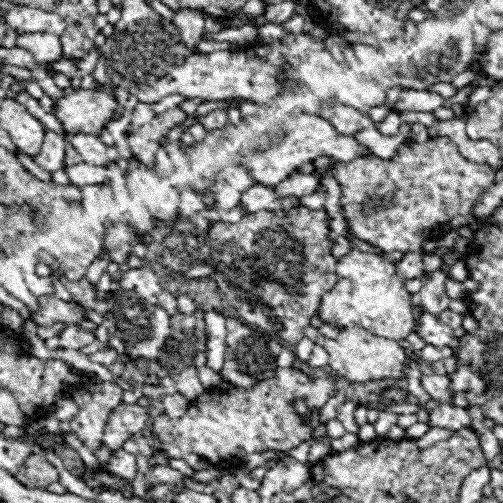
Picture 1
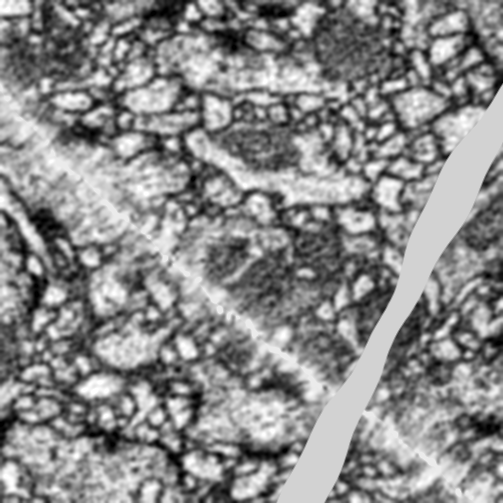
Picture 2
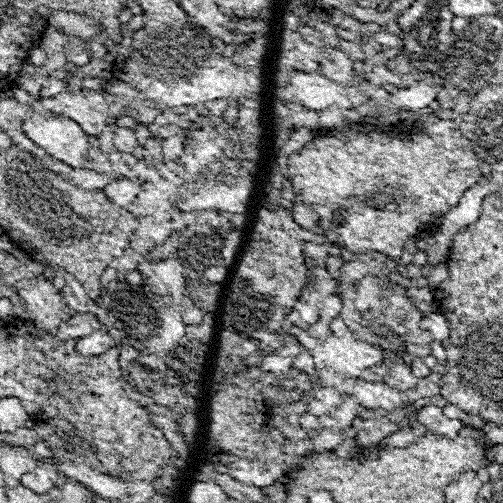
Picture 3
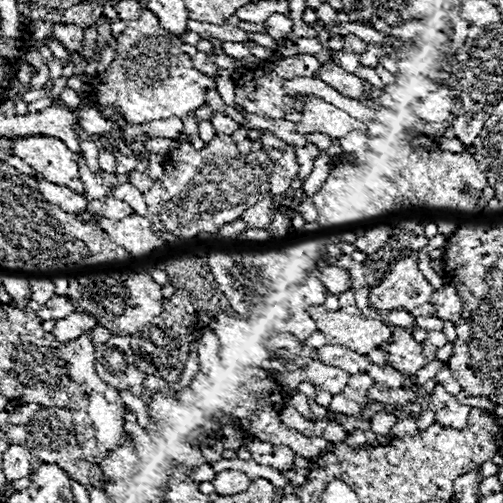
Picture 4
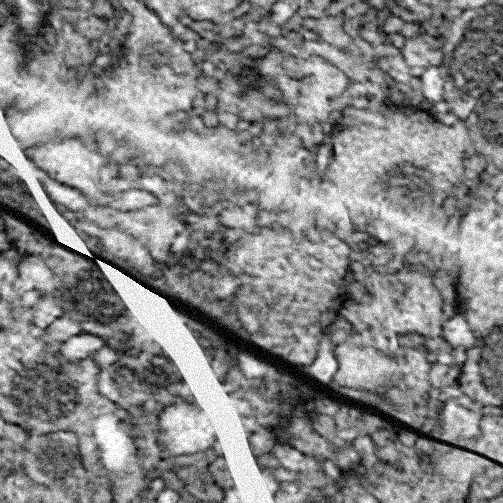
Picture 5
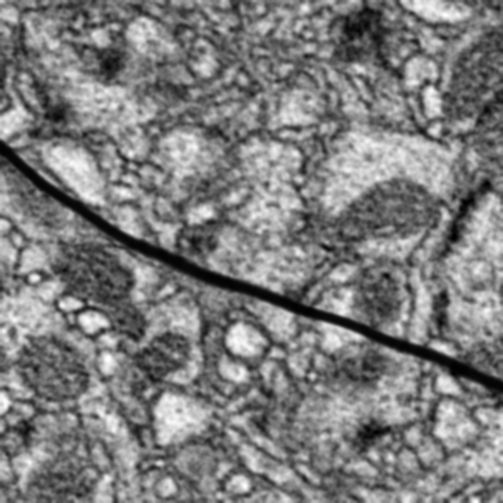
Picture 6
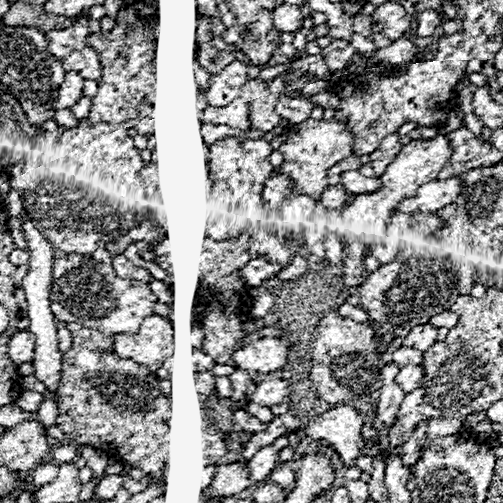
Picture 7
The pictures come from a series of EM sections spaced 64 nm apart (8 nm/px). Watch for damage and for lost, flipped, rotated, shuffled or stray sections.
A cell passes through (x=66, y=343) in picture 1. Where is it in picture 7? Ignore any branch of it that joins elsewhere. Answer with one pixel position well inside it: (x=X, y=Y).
(x=421, y=337)

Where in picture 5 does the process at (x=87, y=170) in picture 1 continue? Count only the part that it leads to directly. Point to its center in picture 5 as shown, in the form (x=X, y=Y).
(x=75, y=202)

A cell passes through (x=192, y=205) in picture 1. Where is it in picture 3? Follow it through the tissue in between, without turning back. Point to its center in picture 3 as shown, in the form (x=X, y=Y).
(x=183, y=218)

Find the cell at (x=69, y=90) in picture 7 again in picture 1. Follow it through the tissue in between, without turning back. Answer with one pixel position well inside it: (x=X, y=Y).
(x=413, y=101)

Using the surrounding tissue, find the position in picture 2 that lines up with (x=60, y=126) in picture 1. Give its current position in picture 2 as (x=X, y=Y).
(x=430, y=121)

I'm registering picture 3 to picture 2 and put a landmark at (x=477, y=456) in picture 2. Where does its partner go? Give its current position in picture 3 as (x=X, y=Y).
(x=54, y=448)

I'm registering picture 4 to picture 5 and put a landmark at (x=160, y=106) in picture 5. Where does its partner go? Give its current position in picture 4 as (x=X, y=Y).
(x=156, y=112)

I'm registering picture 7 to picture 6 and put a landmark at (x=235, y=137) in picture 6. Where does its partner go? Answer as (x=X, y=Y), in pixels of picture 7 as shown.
(x=270, y=133)

